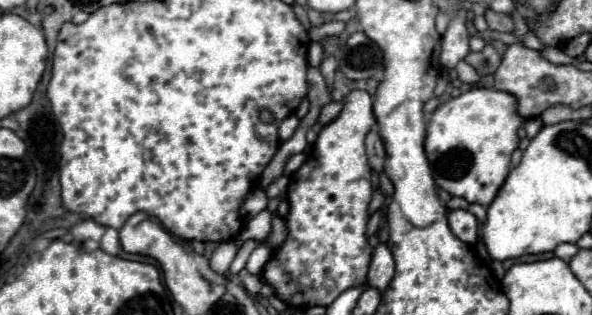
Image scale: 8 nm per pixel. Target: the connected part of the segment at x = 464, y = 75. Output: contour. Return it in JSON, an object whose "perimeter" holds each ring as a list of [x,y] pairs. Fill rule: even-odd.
{"perimeter":[[[460,61],[458,65],[456,65],[456,71],[458,71],[458,77],[460,77],[460,81],[462,83],[478,83],[480,81],[480,75],[476,73],[476,69],[472,67],[472,65],[468,65],[466,61]]]}

